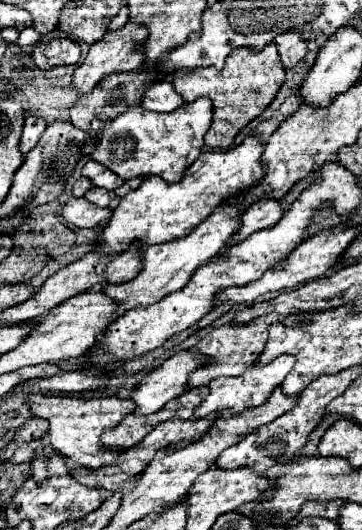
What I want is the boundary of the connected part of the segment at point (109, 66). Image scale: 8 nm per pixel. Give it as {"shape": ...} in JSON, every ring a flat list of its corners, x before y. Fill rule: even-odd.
{"shape":[[127,22,121,30,117,32,107,32,103,36,103,40,95,42,89,46,89,52,83,60,83,64,75,70,75,76,73,76,73,86,79,94,89,94,97,82,111,74,111,72,135,72,141,68,145,56,141,56,141,52,133,52,133,44,145,44,145,36,149,36,149,30,147,28,141,28,141,24,133,24,133,22]]}

